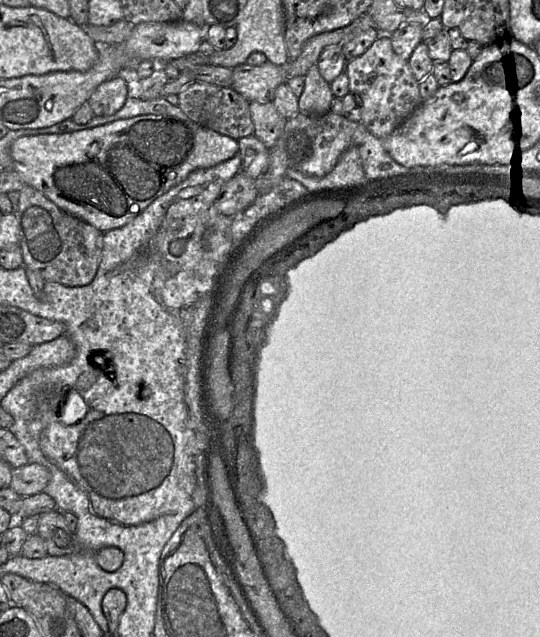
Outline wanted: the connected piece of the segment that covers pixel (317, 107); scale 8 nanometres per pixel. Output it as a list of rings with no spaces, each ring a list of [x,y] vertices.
[[[313,65],[305,75],[304,90],[299,97],[299,112],[308,116],[319,116],[331,110],[334,99],[330,83]]]

